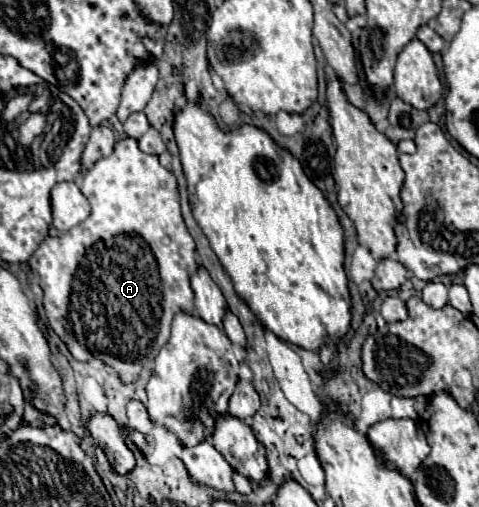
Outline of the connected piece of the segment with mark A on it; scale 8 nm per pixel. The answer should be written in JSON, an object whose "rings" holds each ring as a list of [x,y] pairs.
{"rings":[[[125,137],[117,141],[113,153],[99,159],[83,175],[79,187],[91,203],[91,215],[77,227],[57,237],[47,237],[27,265],[39,277],[45,293],[43,309],[49,327],[67,345],[69,353],[77,361],[101,359],[129,385],[139,379],[143,367],[169,341],[173,317],[195,311],[191,277],[201,267],[195,257],[195,241],[181,217],[175,175],[159,163],[157,155],[143,153],[137,139]]]}

